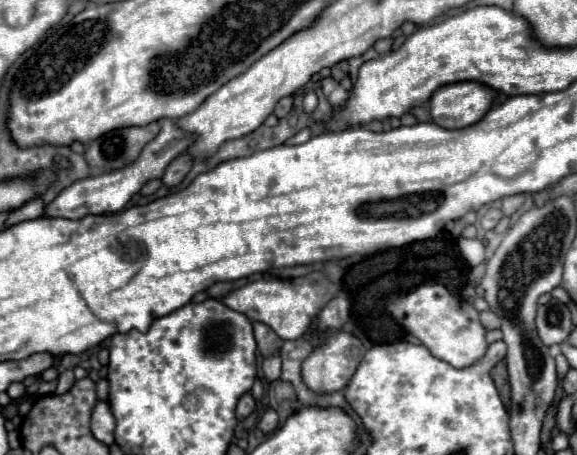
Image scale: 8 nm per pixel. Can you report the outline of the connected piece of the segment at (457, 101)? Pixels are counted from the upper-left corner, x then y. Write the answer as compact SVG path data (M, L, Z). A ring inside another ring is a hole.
M457 82L441 86L429 102L433 122L443 128L471 126L493 106L497 92L481 82Z

